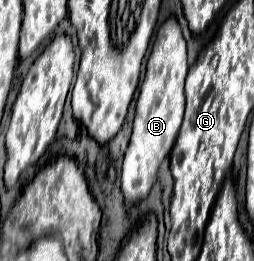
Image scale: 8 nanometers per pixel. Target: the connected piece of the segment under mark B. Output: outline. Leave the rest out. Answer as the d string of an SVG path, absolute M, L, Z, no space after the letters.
M169 16L157 30L155 42L151 48L151 56L147 60L145 80L139 90L137 106L135 106L135 120L133 120L133 134L129 140L129 148L123 160L121 172L121 190L125 202L133 206L135 202L147 198L151 186L157 180L157 170L163 158L171 152L173 142L177 138L183 108L185 108L185 94L183 84L187 76L187 46L181 34L181 26L175 16Z

